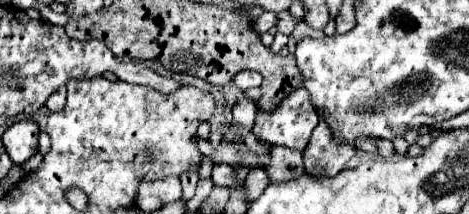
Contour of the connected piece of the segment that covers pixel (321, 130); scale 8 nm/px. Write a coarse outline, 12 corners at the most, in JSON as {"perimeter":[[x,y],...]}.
{"perimeter":[[320,122],[304,148],[304,170],[332,178],[356,148],[336,148]]}

